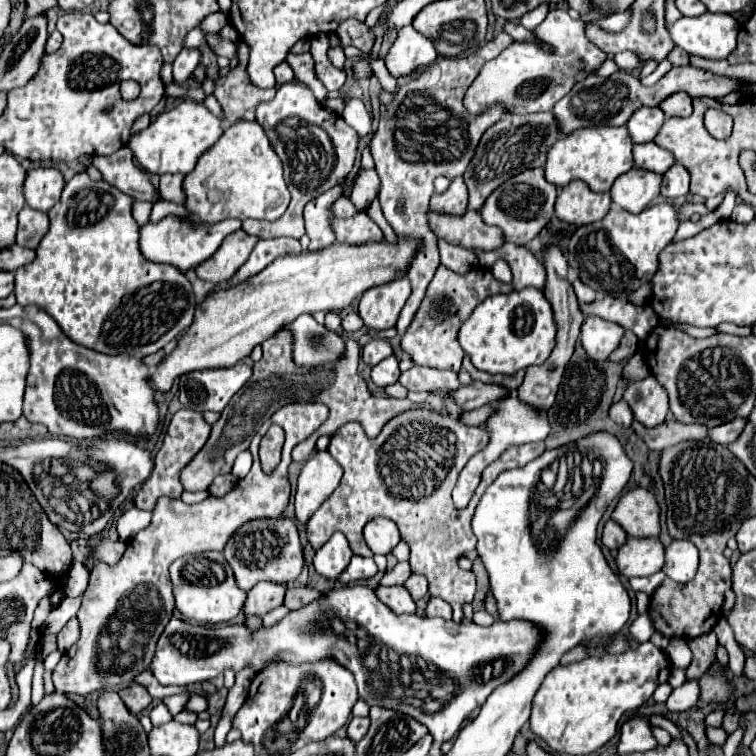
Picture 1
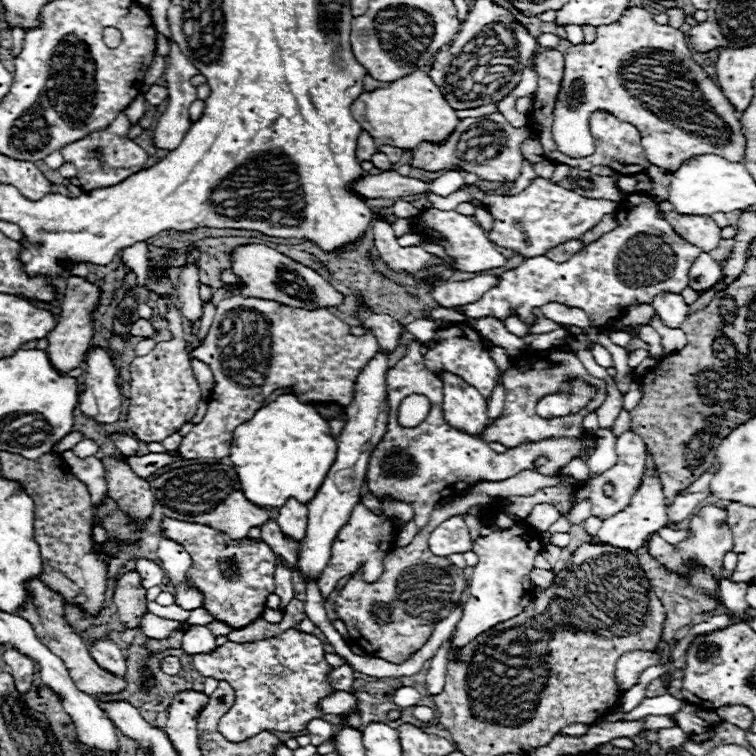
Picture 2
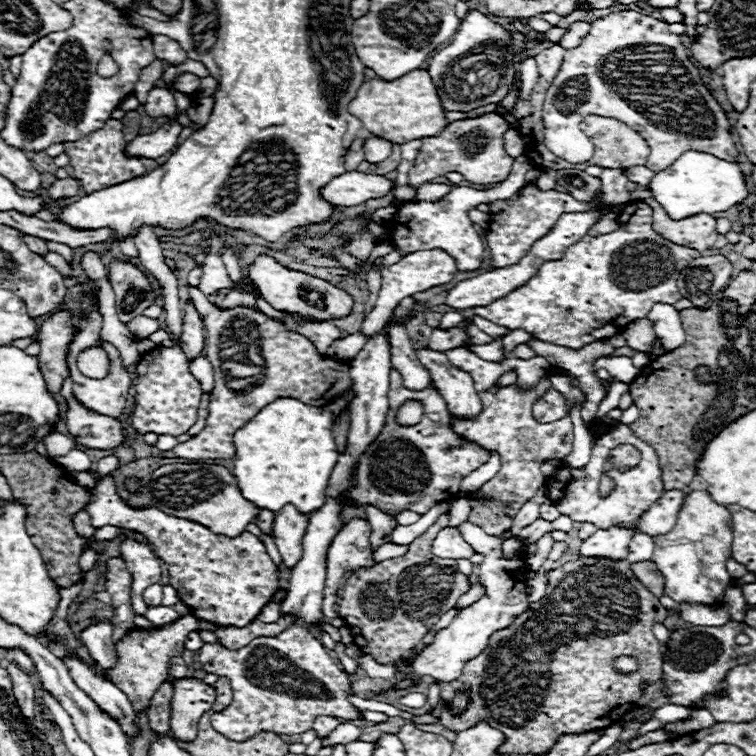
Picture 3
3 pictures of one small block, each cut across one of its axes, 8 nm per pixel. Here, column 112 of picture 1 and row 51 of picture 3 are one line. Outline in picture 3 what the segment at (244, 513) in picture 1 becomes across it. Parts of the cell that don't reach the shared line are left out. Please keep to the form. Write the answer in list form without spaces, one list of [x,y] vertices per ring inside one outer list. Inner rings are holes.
[[[624,10],[592,20],[582,44],[564,52],[562,68],[544,100],[544,146],[572,164],[590,160],[594,154],[590,140],[578,128],[588,114],[616,118],[640,132],[652,148],[646,166],[654,172],[668,168],[688,150],[700,150],[728,162],[736,162],[738,158],[738,150],[730,138],[730,122],[702,84],[696,64],[690,62],[690,50],[684,48],[680,36],[660,28],[660,20],[642,12]],[[626,70],[656,70],[660,74],[656,74],[656,86],[644,82],[644,86],[638,86],[638,92],[630,92],[618,88],[618,80],[626,76],[610,76],[610,72],[626,74]],[[660,84],[664,84],[664,88],[660,88]]]

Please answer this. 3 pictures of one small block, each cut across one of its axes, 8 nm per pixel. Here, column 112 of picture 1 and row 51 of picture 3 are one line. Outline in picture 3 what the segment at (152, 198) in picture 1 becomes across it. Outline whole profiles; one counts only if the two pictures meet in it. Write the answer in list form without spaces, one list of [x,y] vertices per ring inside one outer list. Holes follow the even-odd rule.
[[[160,34],[152,36],[152,46],[154,46],[156,58],[164,60],[170,66],[178,66],[178,64],[188,60],[188,54],[184,52],[184,48],[176,40],[172,40],[168,36],[160,36]]]

